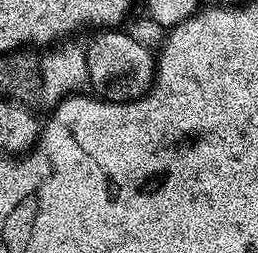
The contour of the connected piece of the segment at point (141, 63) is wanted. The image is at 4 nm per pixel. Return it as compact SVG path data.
M102 30L99 31L97 34L94 34L94 37L90 40L90 45L85 45L84 48L86 54L86 62L88 64L88 78L90 79L89 87L91 89L94 88L93 95L95 97L101 98L103 101L106 102L125 102L128 100L136 100L139 96L142 96L147 92L150 88L150 85L153 84L154 78L156 75L156 56L151 49L147 48L145 43L139 37L136 36L129 36L125 32L125 30Z

